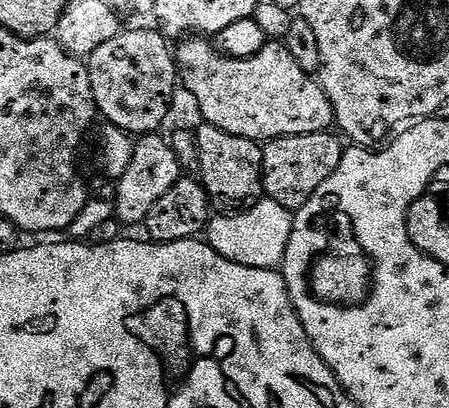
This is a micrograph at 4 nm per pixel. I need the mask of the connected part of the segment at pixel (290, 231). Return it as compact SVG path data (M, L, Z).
M267 197L243 210L246 210L243 214L234 214L231 218L211 217L210 225L204 231L205 241L217 254L241 266L256 270L281 267L281 262L286 258L286 249L290 246L290 237L294 234L294 218L290 215L293 213Z

